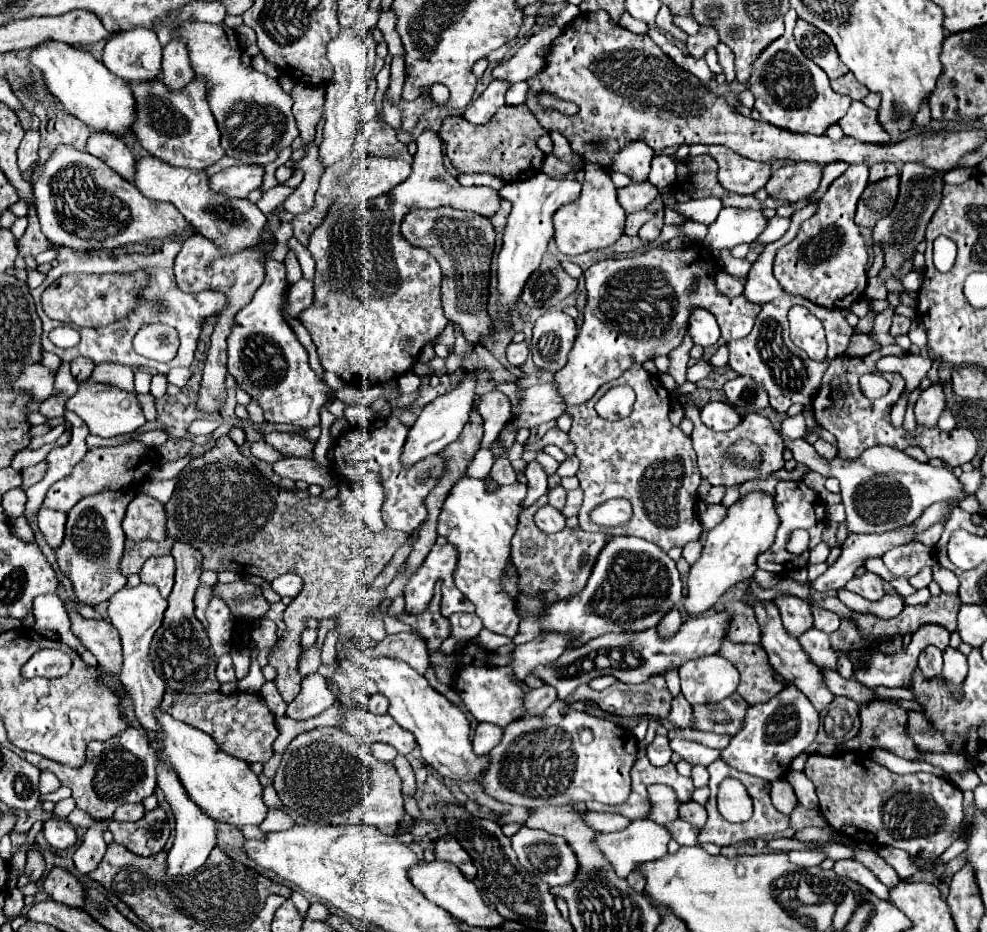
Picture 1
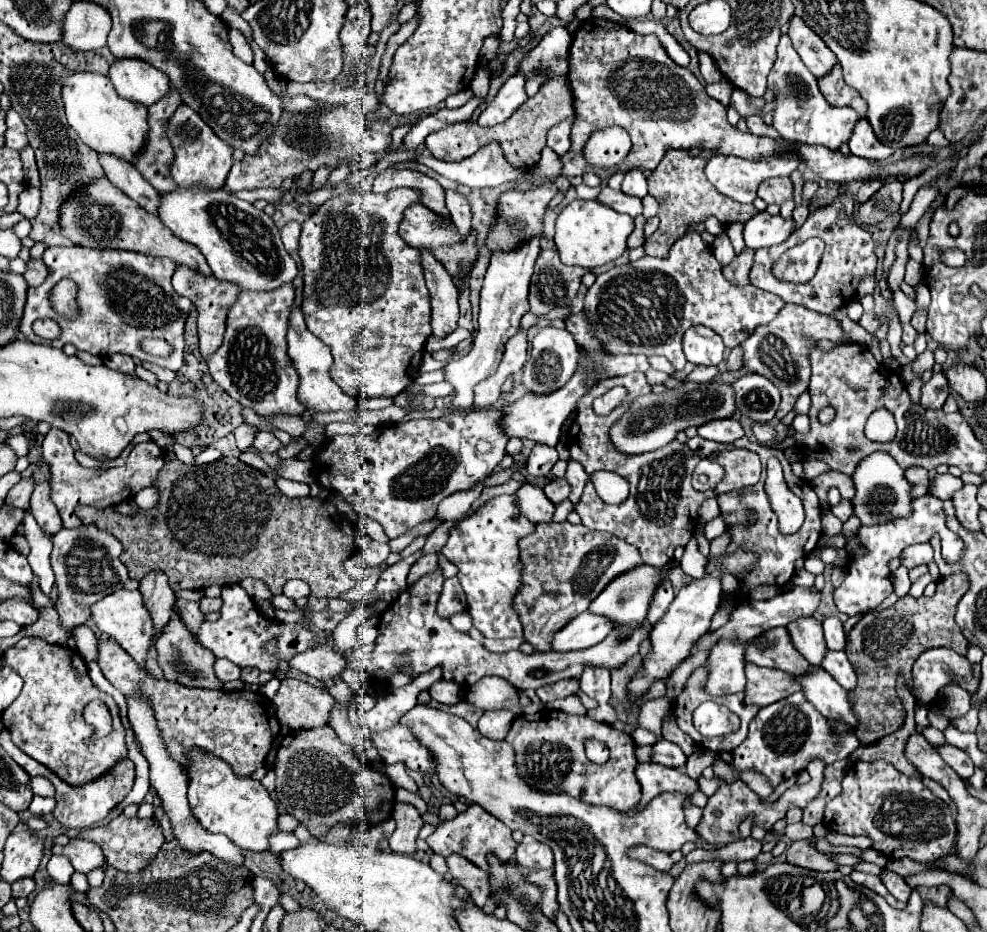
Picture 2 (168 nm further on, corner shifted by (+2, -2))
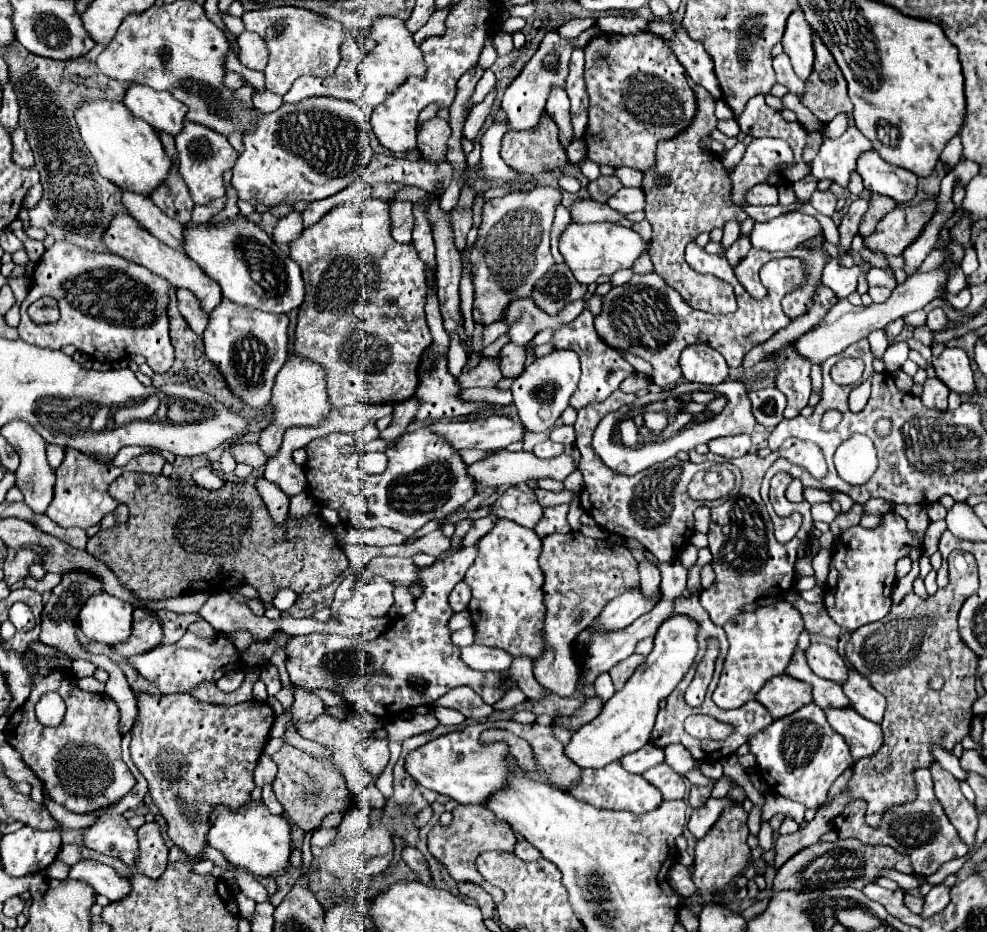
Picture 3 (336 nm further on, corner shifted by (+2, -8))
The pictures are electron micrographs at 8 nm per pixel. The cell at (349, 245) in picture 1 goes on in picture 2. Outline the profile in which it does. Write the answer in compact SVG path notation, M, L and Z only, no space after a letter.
M397 188L389 194L375 192L345 192L317 208L301 226L299 256L303 262L303 316L311 334L331 348L335 358L331 378L351 398L363 400L367 396L395 398L407 390L419 376L421 356L427 338L431 336L431 304L425 286L421 254L407 246L397 234L403 210L419 204L419 192Z

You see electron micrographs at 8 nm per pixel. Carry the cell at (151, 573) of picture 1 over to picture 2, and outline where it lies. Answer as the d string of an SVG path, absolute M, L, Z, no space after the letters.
M151 572L141 580L139 592L143 594L143 604L147 606L147 612L151 614L155 632L161 634L161 630L167 626L173 604L175 604L175 594L169 588L167 576L163 572Z

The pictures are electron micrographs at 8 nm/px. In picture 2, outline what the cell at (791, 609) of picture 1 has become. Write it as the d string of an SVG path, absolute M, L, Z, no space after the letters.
M801 618L797 622L791 622L787 626L791 640L795 648L811 662L811 664L821 664L823 654L827 654L827 644L823 638L823 628L821 622L811 618Z

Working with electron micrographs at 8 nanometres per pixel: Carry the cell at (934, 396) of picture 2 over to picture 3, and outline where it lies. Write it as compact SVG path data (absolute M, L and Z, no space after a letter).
M927 378L925 380L923 394L921 394L921 402L927 408L947 410L947 396L949 396L949 388L939 378Z

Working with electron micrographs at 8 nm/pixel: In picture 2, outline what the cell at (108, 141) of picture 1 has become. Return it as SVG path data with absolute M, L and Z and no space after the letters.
M99 154L101 166L105 170L107 180L119 188L123 194L127 194L131 200L135 200L141 208L145 208L149 214L159 214L159 194L155 188L151 188L149 182L131 166L129 162L119 160L117 156L111 154Z

